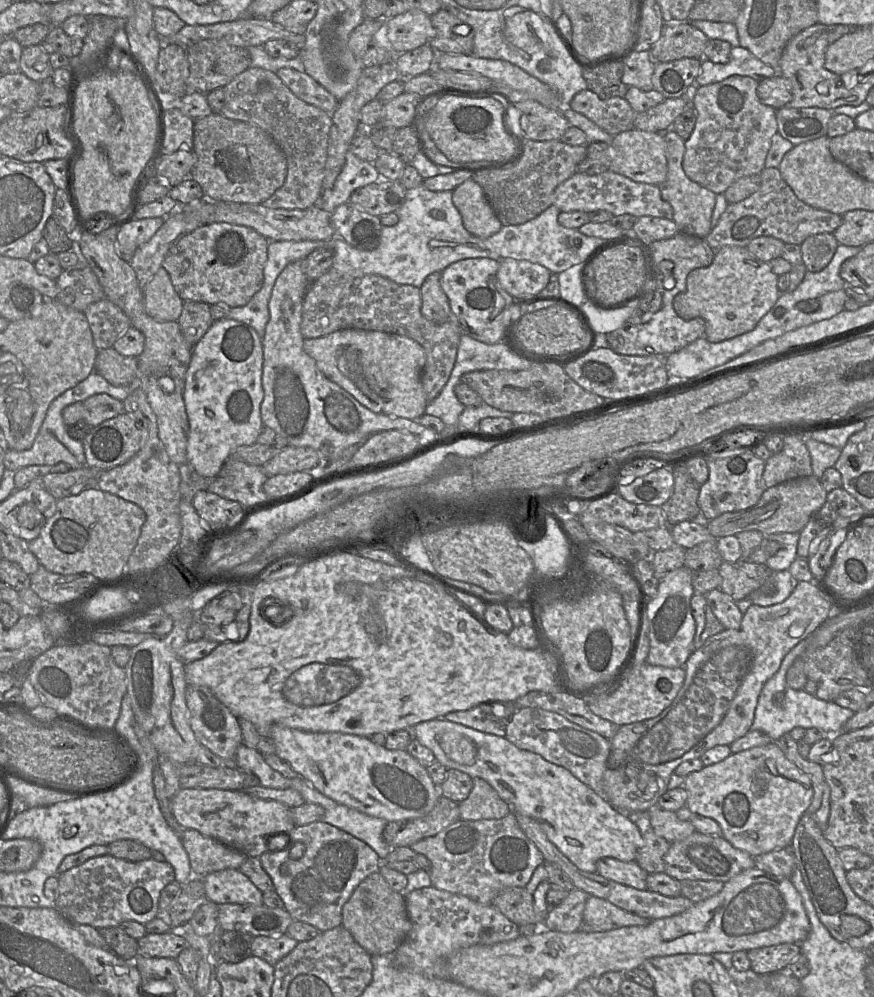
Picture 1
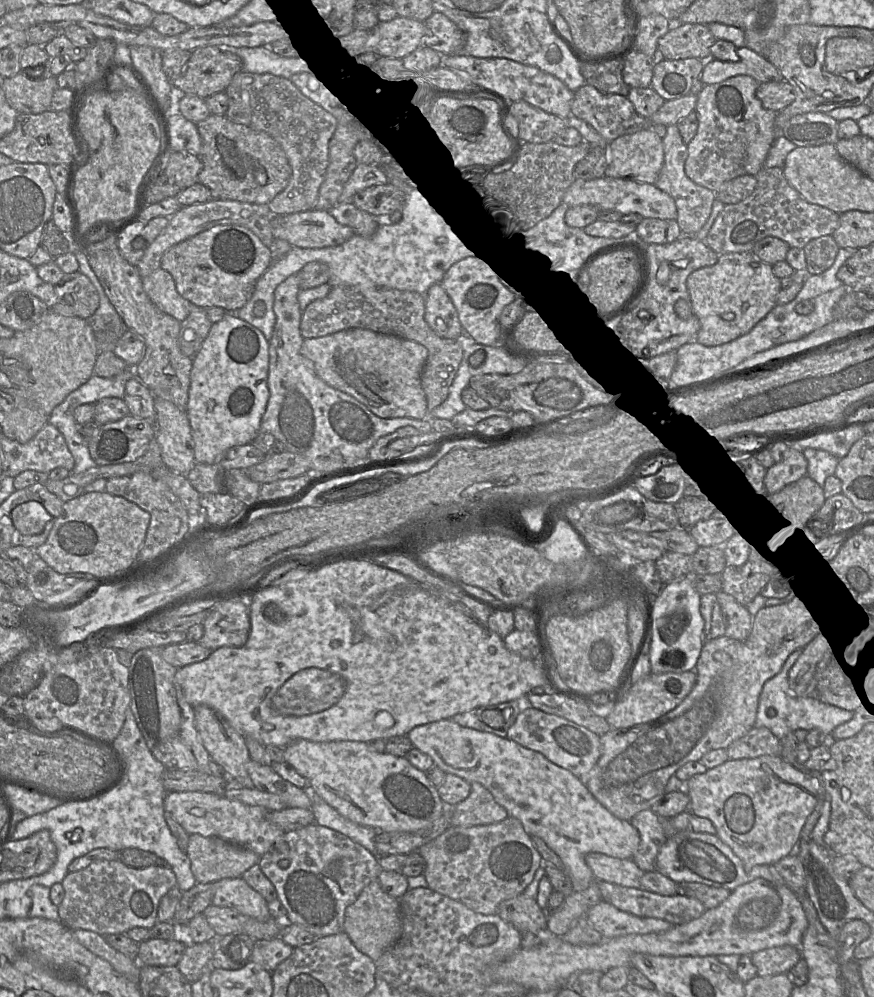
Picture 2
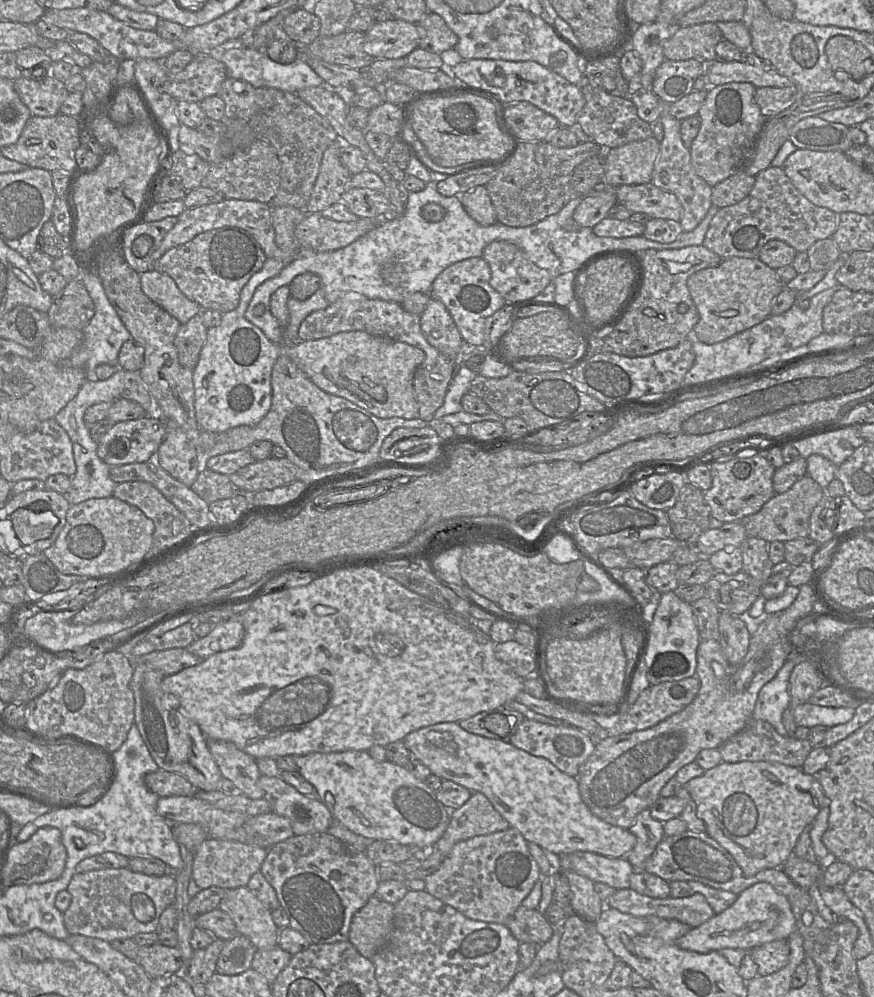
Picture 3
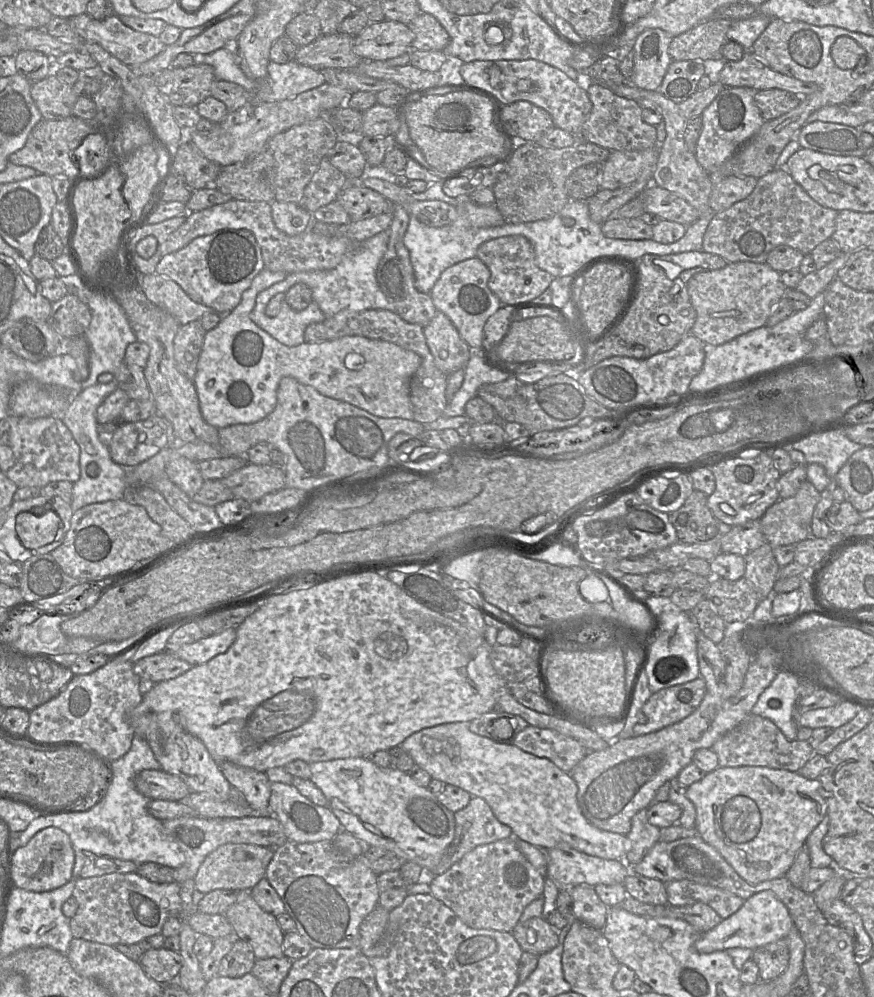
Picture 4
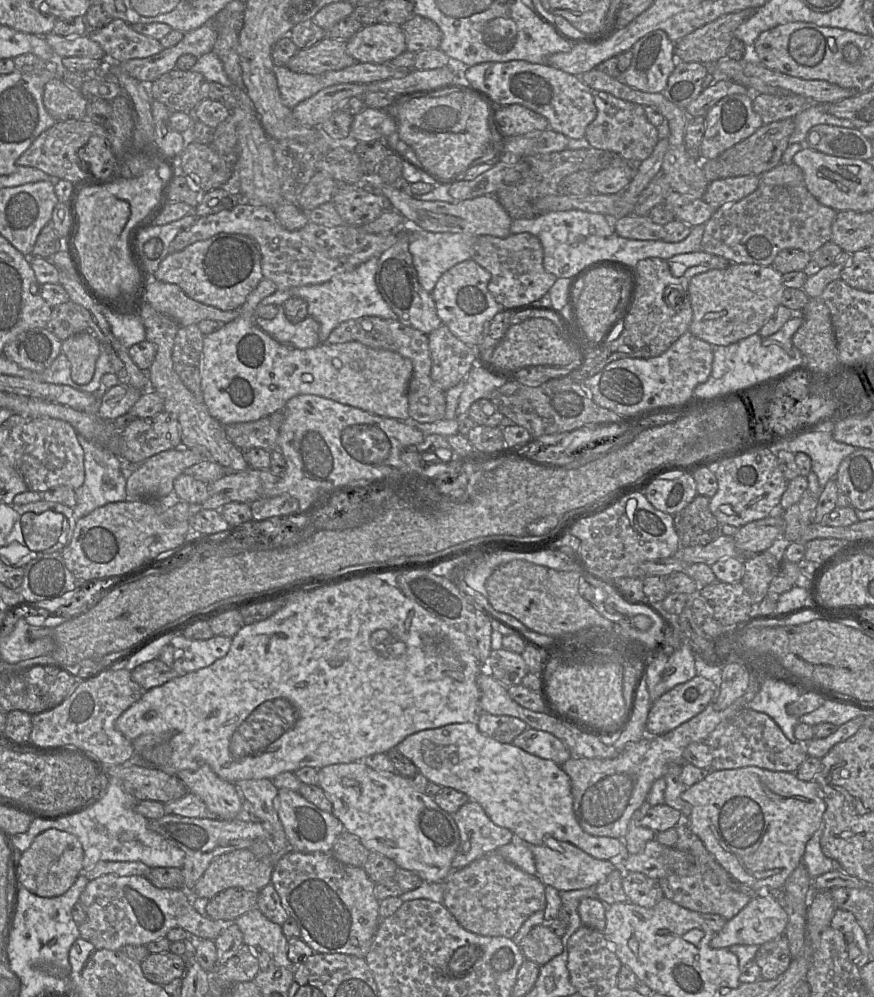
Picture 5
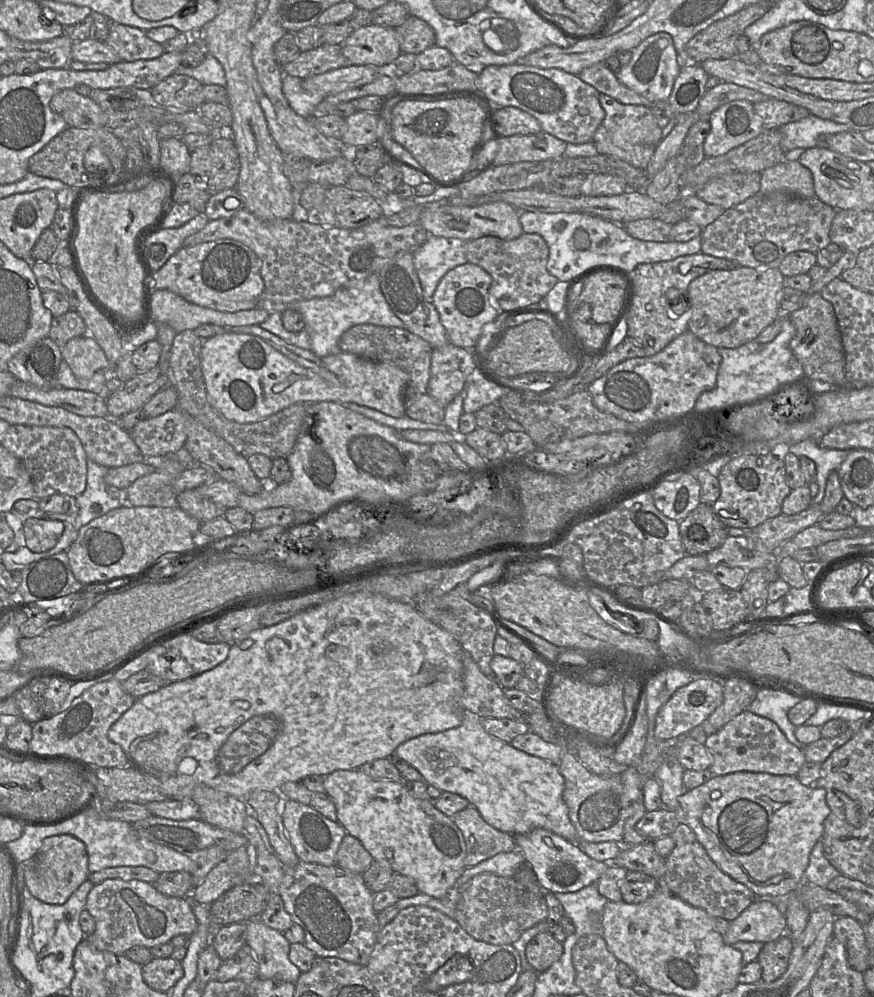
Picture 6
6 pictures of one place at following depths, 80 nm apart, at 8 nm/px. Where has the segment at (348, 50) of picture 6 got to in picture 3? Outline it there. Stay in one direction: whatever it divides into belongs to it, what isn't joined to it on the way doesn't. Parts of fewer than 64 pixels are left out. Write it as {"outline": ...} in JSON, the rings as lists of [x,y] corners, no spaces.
{"outline":[[[401,19],[374,22],[364,33],[364,51],[371,59],[398,59],[419,45],[417,24]]]}

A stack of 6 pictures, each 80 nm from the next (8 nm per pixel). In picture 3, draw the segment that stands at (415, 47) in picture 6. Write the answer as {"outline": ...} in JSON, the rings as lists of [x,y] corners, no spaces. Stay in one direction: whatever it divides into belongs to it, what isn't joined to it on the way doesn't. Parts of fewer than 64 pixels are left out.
{"outline":[[[434,12],[417,23],[419,31],[419,48],[441,54],[445,50],[454,49],[458,36],[450,29],[444,19]]]}

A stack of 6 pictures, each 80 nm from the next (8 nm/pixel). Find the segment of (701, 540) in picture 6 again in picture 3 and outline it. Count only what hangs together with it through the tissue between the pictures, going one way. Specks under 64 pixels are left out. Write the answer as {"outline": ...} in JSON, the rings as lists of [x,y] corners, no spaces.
{"outline":[[[685,482],[675,505],[666,512],[672,528],[672,536],[679,541],[693,541],[710,528],[710,507],[704,500],[704,491],[690,482]]]}

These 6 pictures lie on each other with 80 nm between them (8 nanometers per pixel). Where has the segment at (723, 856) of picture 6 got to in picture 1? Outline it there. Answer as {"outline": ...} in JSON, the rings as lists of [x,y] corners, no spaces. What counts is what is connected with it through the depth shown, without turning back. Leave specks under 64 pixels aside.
{"outline":[[[776,741],[732,753],[718,763],[704,766],[688,774],[683,787],[688,792],[686,806],[692,814],[715,820],[722,829],[722,836],[735,848],[747,852],[753,858],[776,849],[788,848],[796,826],[813,798],[810,776],[786,757]]]}

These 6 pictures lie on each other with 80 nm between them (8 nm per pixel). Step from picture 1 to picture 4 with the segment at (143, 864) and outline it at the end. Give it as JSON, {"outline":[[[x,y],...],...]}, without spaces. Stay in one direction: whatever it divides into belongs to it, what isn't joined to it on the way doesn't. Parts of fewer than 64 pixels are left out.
{"outline":[[[112,873],[91,878],[78,878],[72,893],[78,903],[74,917],[70,919],[73,938],[81,938],[110,946],[116,944],[138,944],[144,938],[162,933],[165,921],[171,916],[179,917],[182,911],[180,884],[176,881],[157,884],[136,873]]]}

